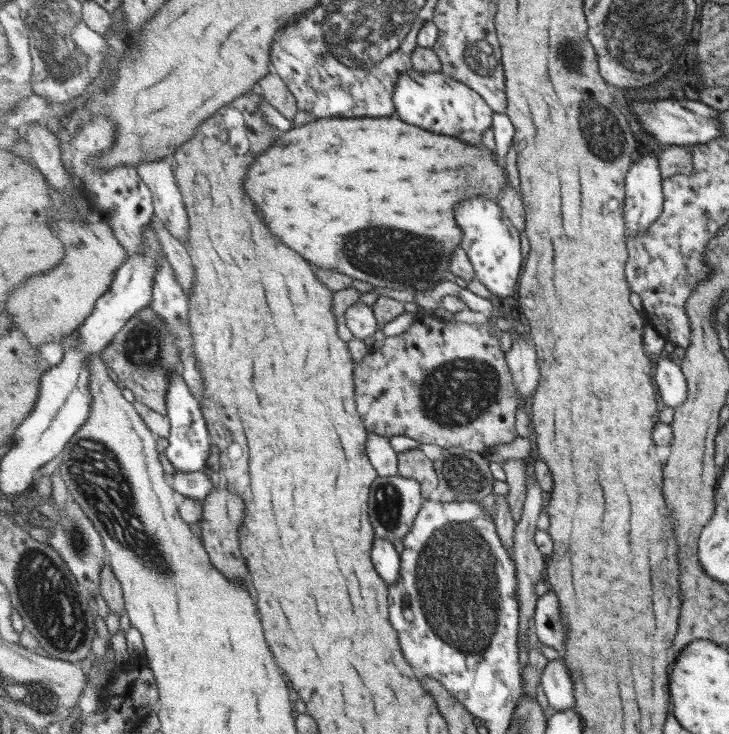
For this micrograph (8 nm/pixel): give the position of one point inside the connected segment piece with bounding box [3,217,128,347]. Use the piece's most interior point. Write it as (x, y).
(48, 307)

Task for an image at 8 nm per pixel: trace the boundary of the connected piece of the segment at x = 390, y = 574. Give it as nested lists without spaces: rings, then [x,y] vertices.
[[[376,537],[373,541],[372,561],[376,565],[377,572],[387,581],[387,584],[395,584],[401,577],[401,557],[395,550],[395,544],[391,539]]]

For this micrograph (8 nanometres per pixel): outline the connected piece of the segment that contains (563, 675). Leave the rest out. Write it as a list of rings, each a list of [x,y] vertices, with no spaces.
[[[563,655],[560,656],[560,659],[547,663],[541,679],[548,704],[555,712],[575,708],[576,684]]]

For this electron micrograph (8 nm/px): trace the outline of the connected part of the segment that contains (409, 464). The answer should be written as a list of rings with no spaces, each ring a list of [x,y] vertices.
[[[419,448],[399,453],[399,474],[420,481],[425,499],[436,496],[440,480],[434,460],[429,460]]]

